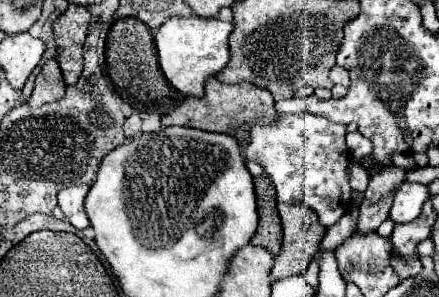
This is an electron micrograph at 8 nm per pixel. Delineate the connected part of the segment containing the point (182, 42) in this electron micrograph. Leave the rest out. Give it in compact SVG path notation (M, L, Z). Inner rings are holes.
M170 17L156 33L154 43L158 51L158 63L172 87L184 95L202 97L204 81L220 73L228 63L228 35L232 33L232 23L220 21L216 17Z

